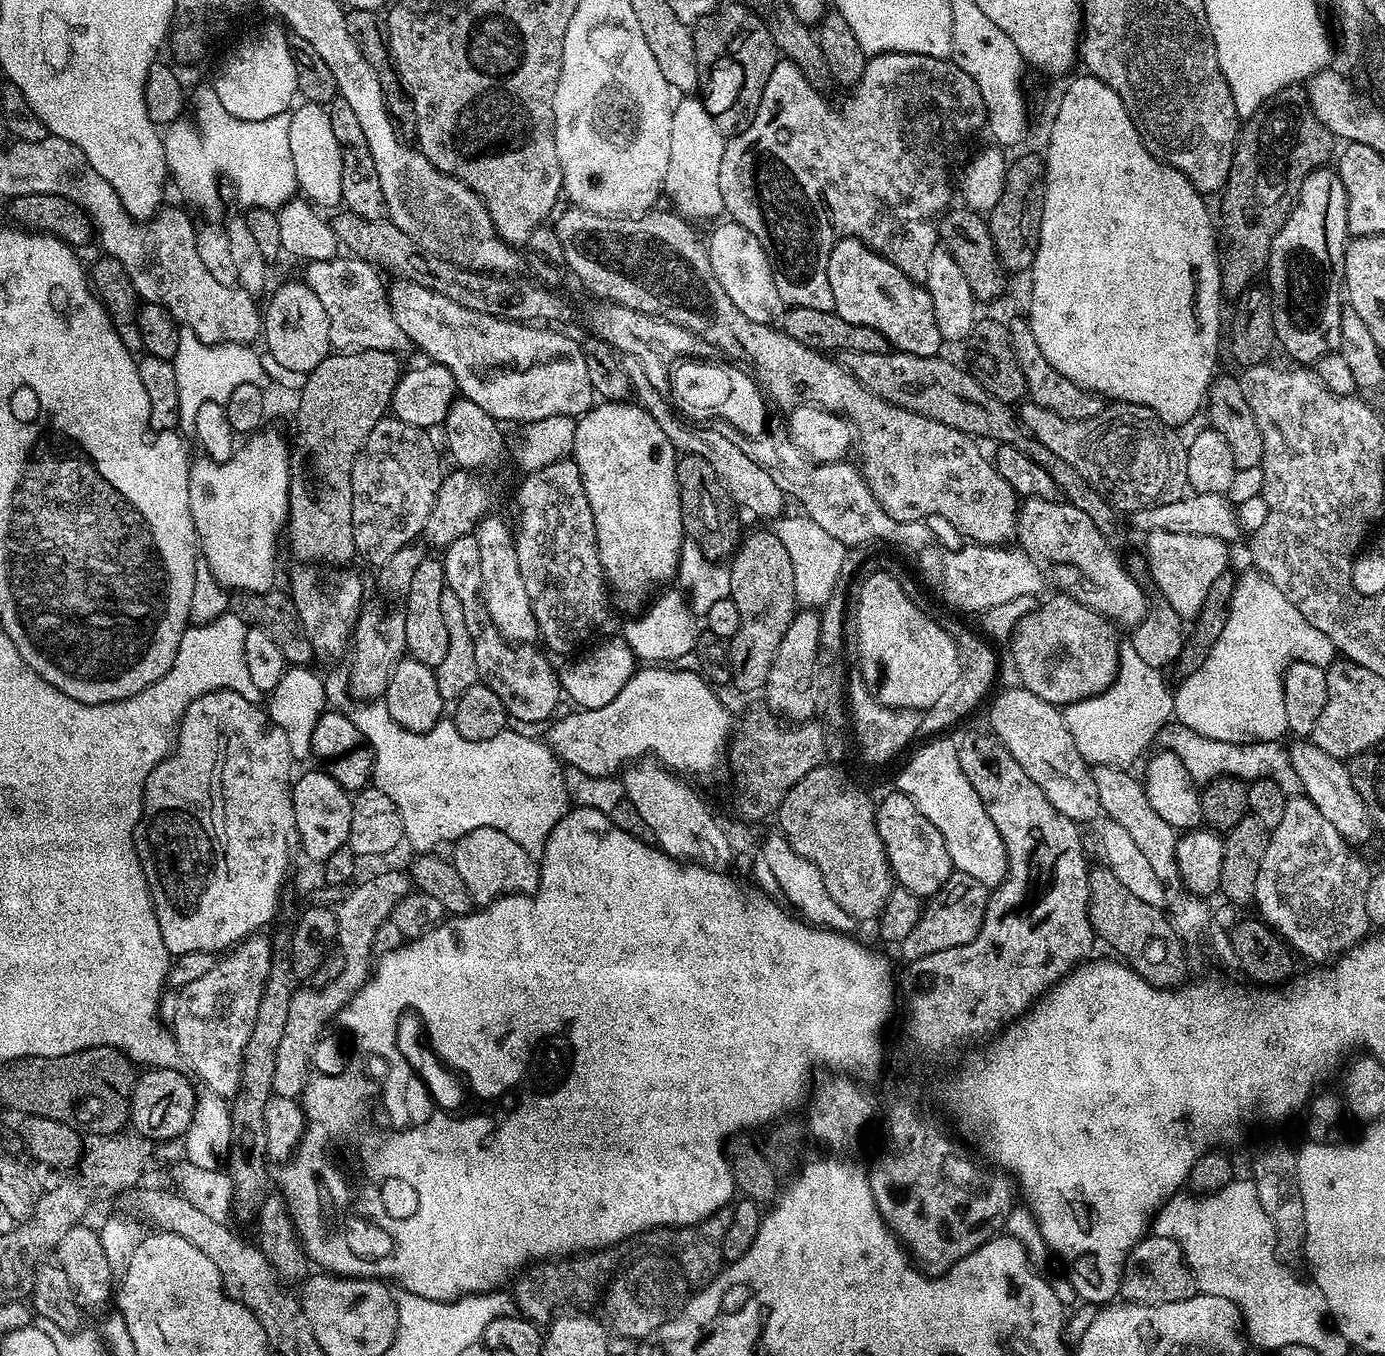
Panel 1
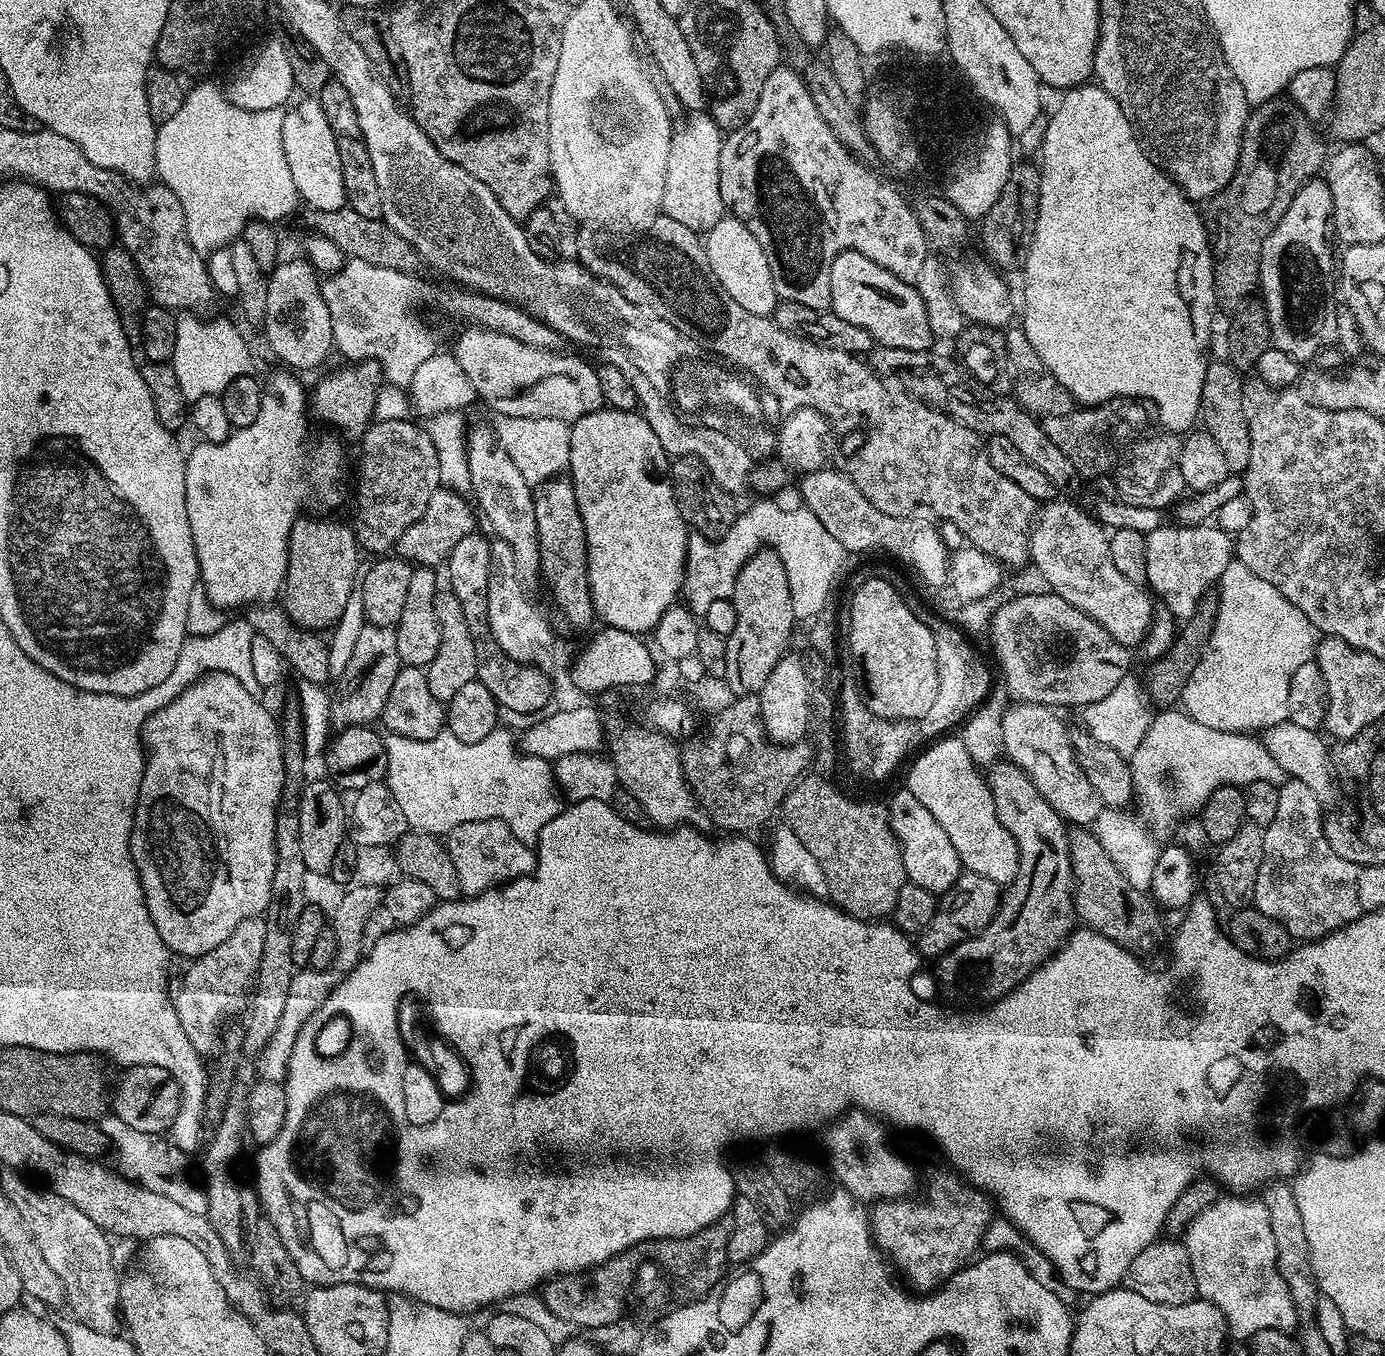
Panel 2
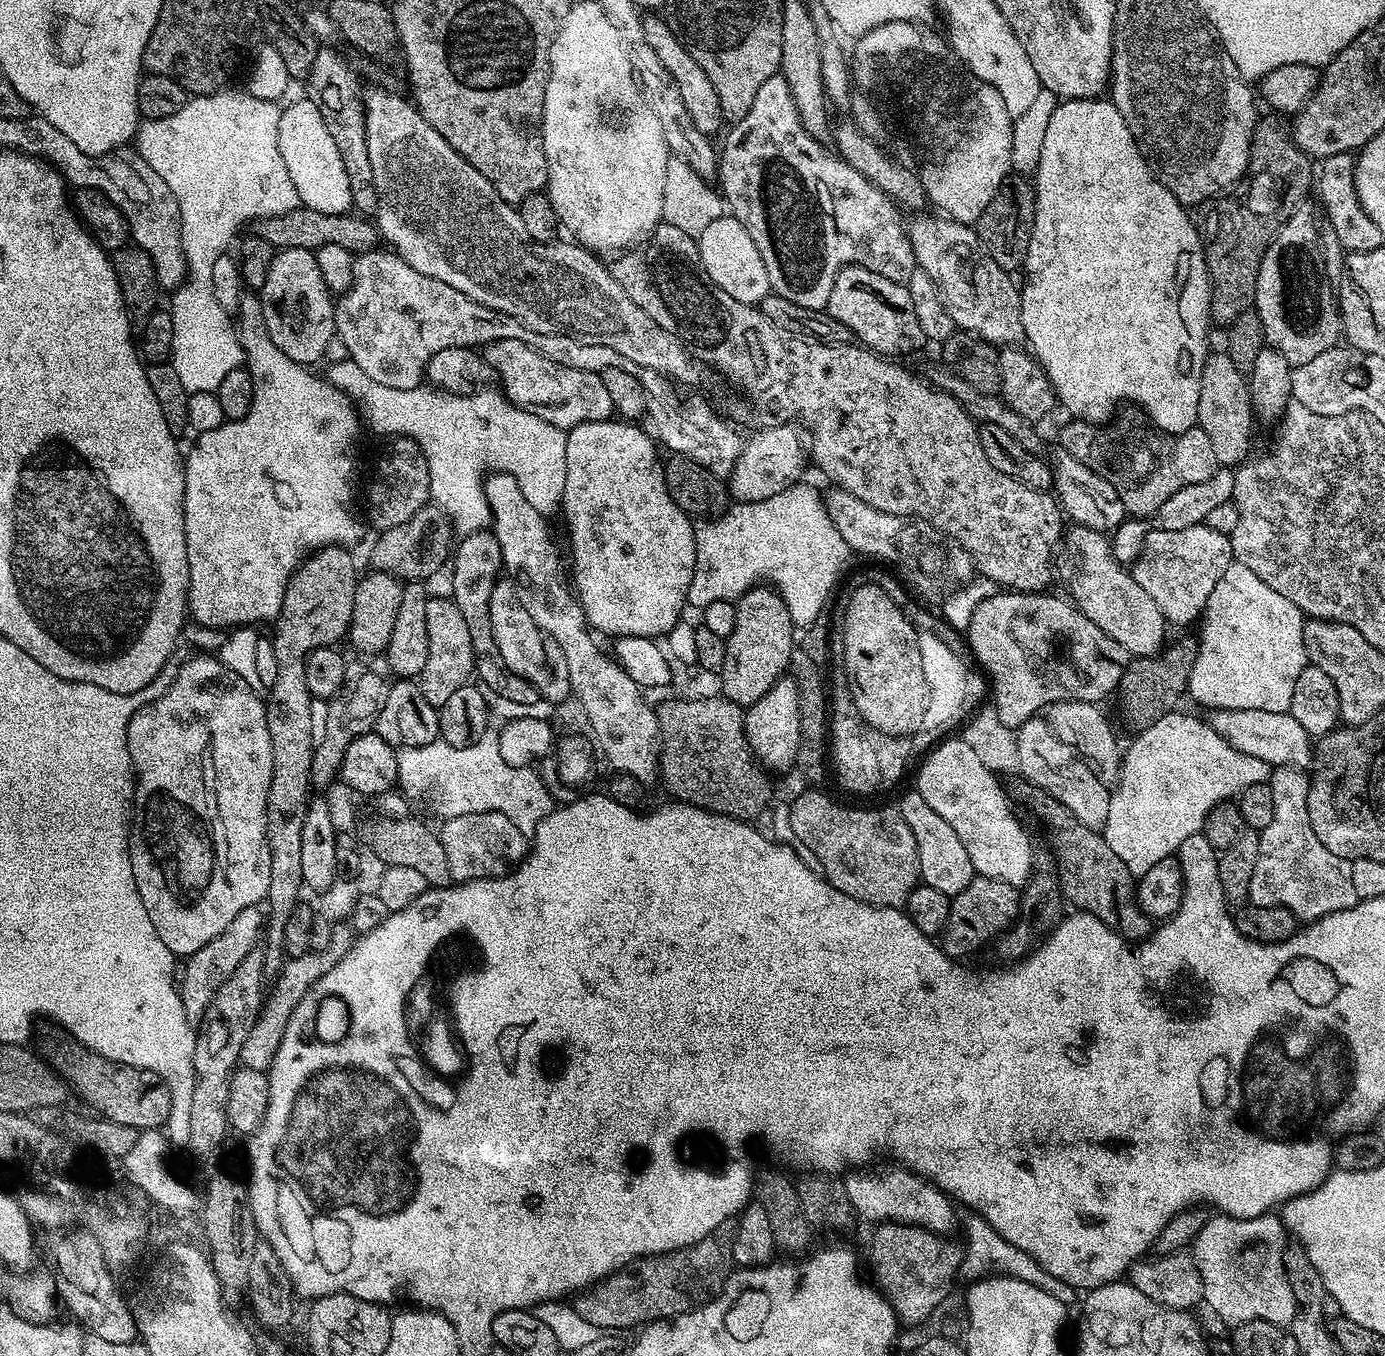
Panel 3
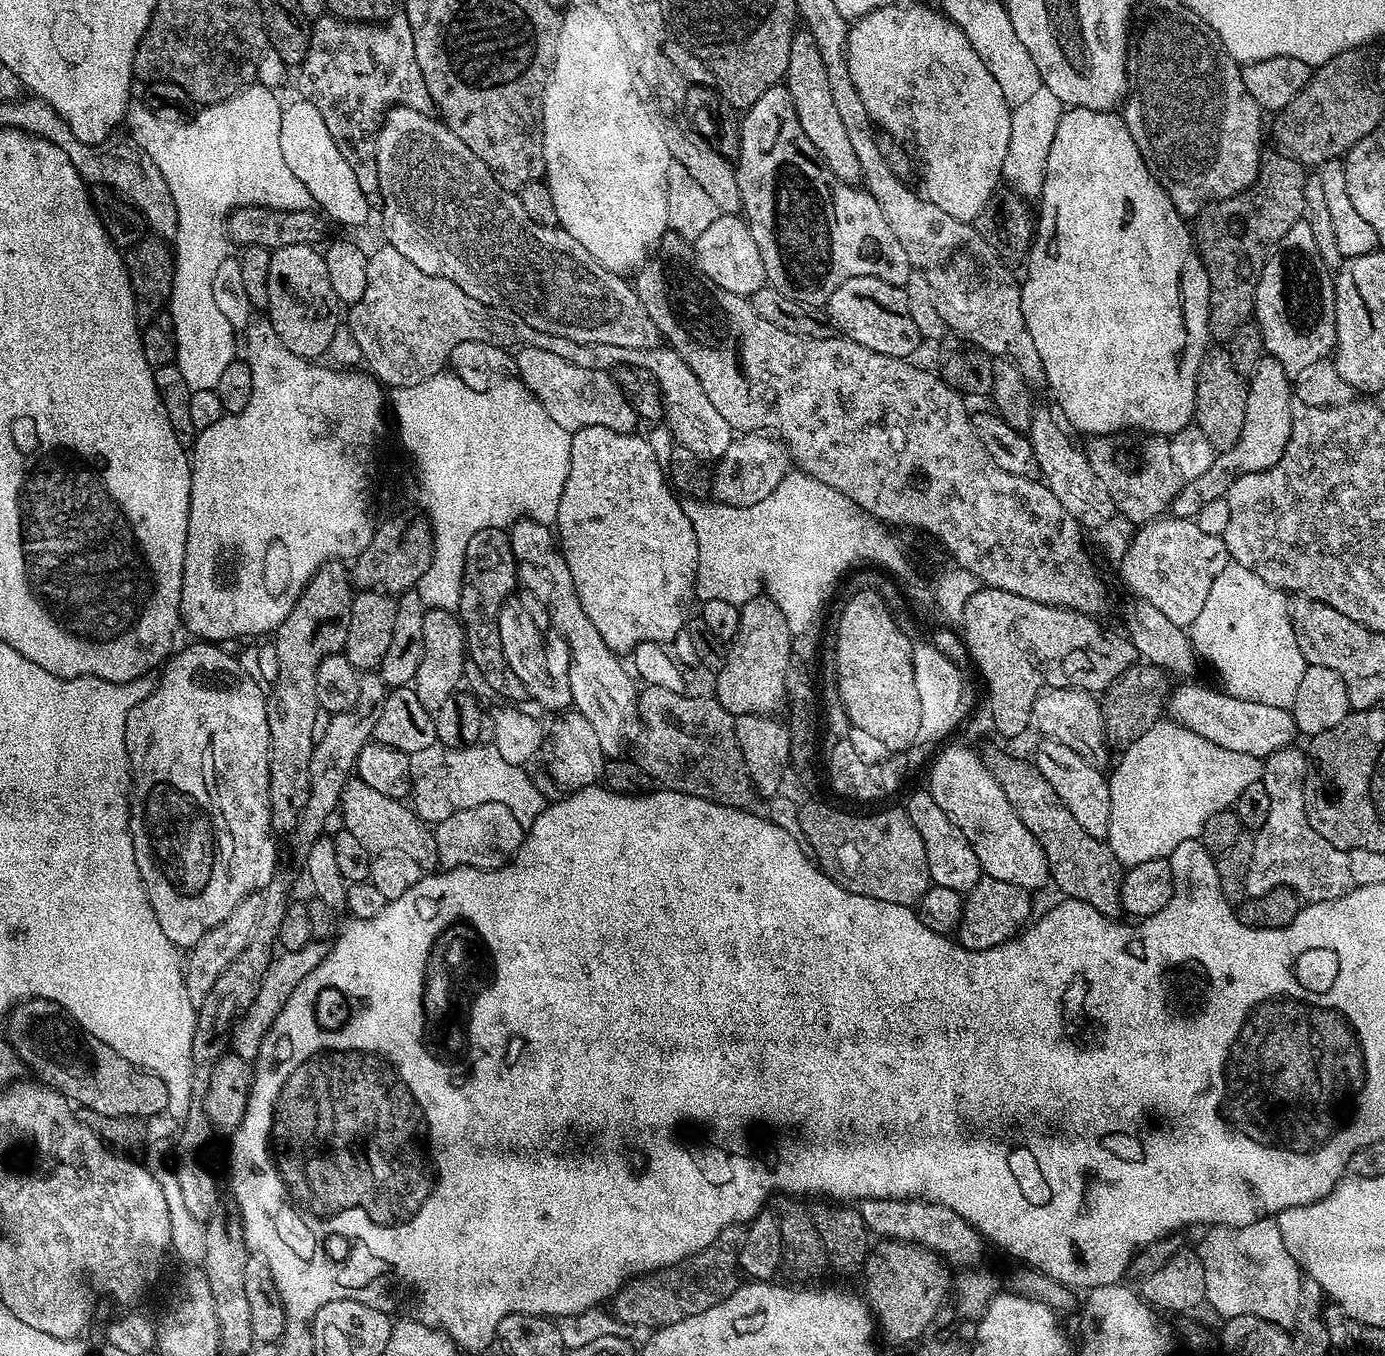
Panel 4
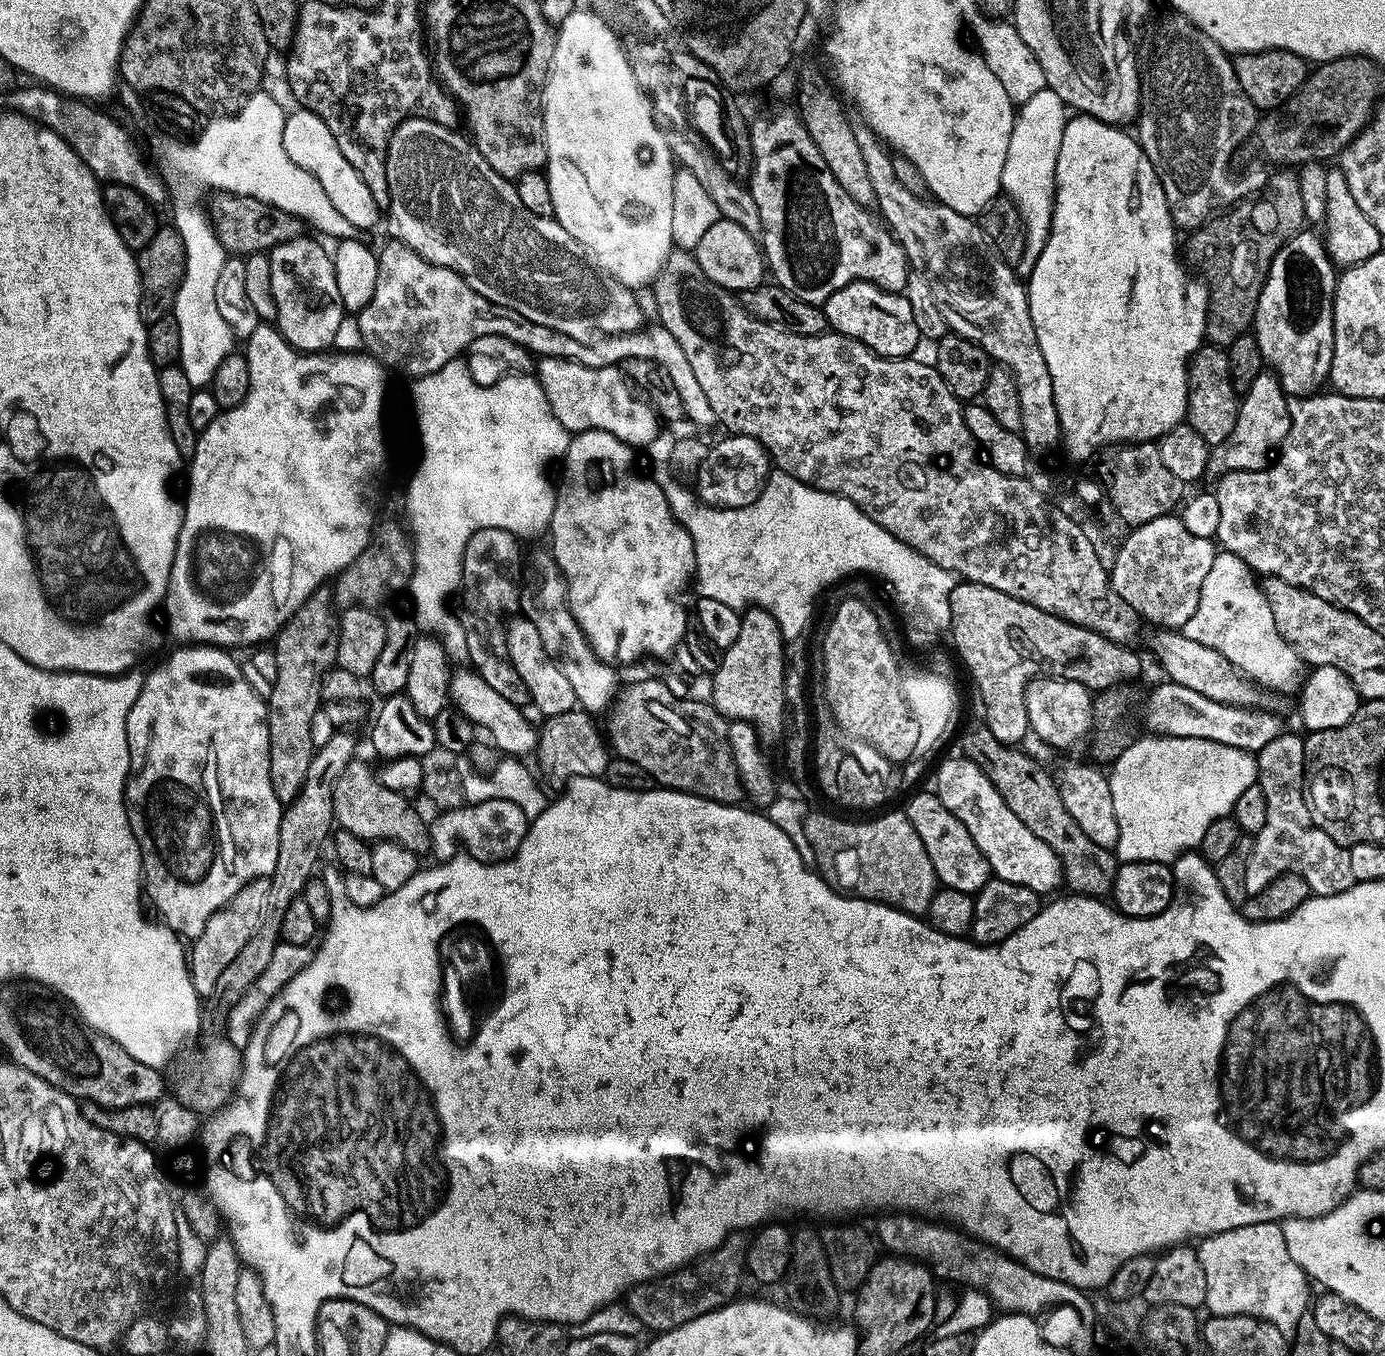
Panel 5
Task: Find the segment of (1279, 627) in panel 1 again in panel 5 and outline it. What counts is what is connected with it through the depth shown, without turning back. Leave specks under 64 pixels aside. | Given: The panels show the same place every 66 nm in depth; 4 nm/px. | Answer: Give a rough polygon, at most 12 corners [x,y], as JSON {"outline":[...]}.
{"outline":[[1217,551],[1182,631],[1272,688],[1302,680],[1245,560]]}

